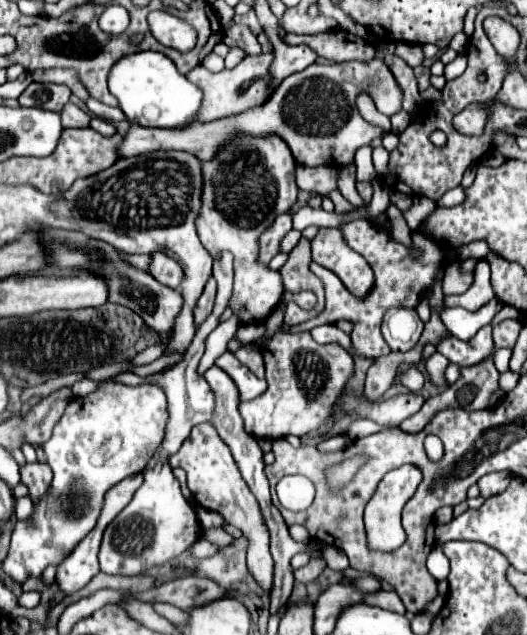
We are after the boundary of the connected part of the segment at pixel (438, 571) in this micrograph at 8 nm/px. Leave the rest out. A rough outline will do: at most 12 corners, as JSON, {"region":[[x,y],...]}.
{"region":[[439,547],[427,557],[427,569],[437,581],[449,575],[449,559]]}

